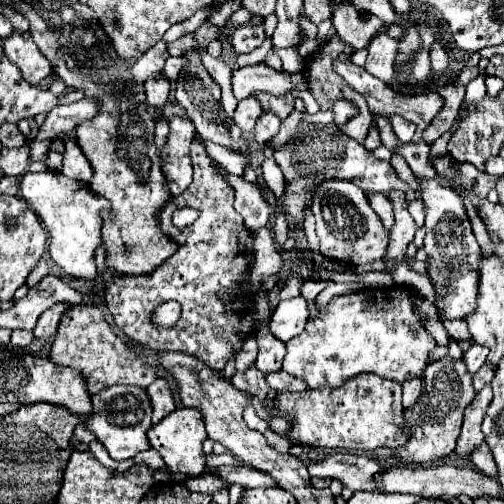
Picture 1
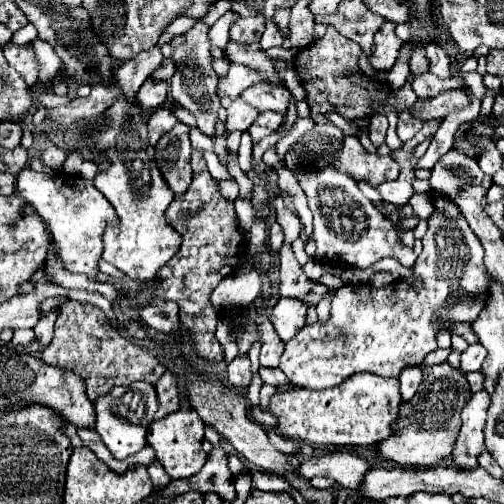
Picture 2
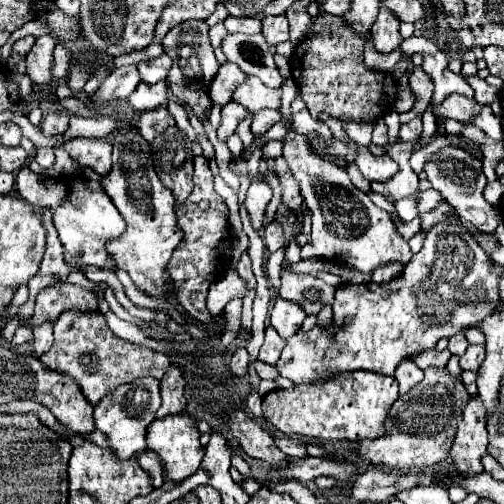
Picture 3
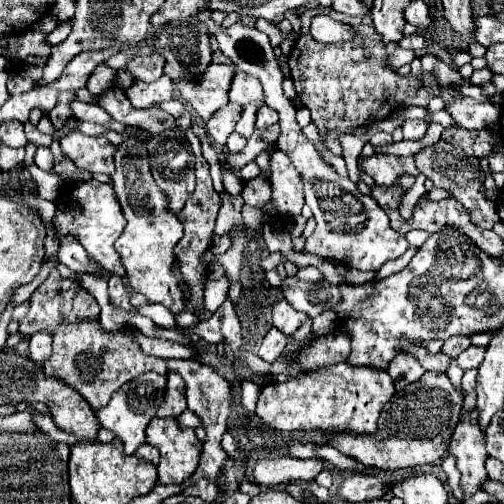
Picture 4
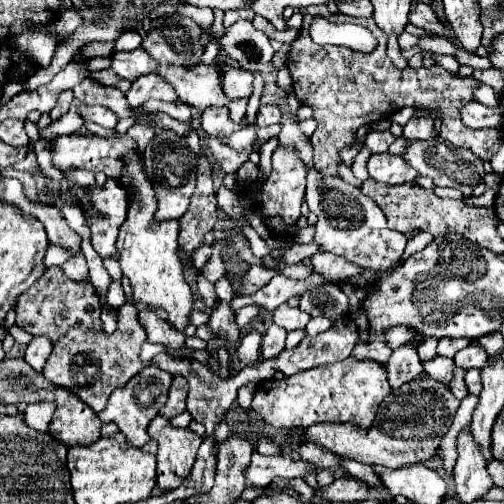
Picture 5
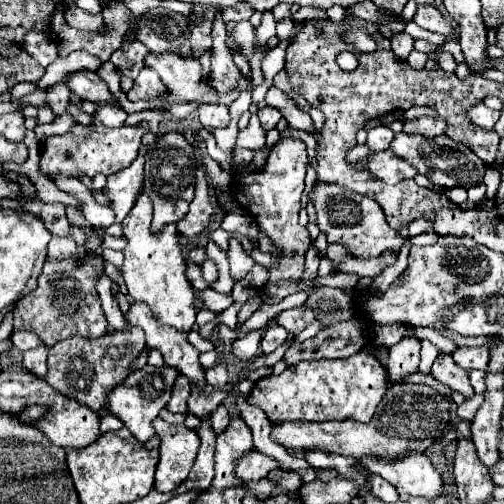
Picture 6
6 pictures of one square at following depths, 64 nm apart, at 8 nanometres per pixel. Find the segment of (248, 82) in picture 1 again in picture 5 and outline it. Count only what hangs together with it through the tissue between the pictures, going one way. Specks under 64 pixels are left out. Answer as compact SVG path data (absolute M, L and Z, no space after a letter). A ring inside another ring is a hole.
M200 64L194 68L160 66L158 74L174 86L184 104L196 108L198 112L204 112L204 108L212 106L226 106L230 102L220 88L220 68L216 68L216 64Z

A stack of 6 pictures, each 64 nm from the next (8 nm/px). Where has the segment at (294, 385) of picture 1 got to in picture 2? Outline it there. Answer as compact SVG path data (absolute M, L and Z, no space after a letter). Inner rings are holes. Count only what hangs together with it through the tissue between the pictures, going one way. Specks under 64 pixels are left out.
M260 368L260 378L264 384L272 384L272 386L284 386L284 384L292 384L286 374L278 368Z

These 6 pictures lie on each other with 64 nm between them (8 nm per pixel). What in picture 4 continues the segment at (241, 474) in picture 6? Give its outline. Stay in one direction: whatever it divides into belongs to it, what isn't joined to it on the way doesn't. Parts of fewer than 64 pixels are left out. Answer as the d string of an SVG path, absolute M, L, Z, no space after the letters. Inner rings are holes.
M276 458L276 460L258 460L252 478L262 488L276 488L286 482L310 482L314 480L326 464L318 458L298 460L298 458Z

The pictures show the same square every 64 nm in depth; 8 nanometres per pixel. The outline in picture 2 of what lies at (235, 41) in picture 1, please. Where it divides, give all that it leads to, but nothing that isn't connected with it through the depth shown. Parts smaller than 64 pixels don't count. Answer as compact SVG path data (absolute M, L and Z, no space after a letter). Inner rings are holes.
M264 16L240 18L230 28L230 40L240 40L240 44L252 44L252 40L260 42L264 28L266 28L266 18Z

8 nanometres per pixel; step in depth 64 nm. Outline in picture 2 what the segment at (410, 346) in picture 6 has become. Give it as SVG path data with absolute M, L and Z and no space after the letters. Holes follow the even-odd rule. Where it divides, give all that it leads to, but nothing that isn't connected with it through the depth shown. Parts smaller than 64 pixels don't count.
M404 368L404 372L400 374L402 400L412 400L412 396L418 392L420 382L422 382L422 370L420 368Z

